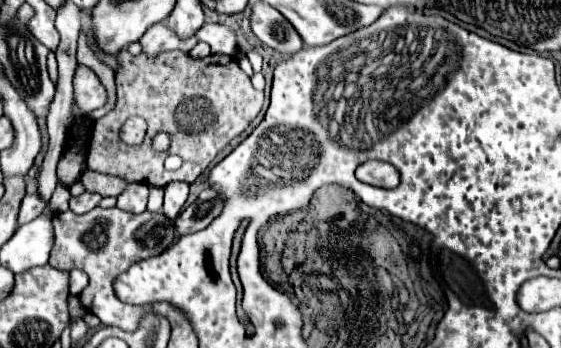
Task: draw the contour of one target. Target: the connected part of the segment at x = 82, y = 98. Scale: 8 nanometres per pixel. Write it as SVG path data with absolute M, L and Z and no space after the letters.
M79 66L73 78L73 86L75 86L75 100L79 102L79 108L83 108L83 112L91 112L107 104L107 90L91 68Z

